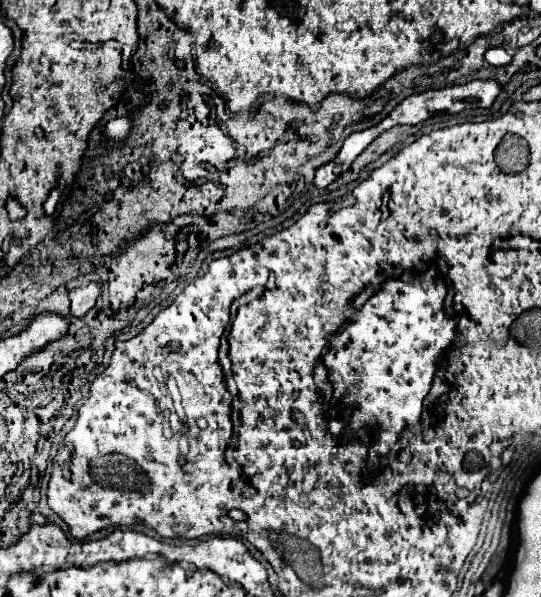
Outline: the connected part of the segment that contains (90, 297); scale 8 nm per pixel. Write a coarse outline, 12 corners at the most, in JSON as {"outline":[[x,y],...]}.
{"outline":[[88,283],[70,291],[70,313],[84,317],[96,305],[100,287]]}

